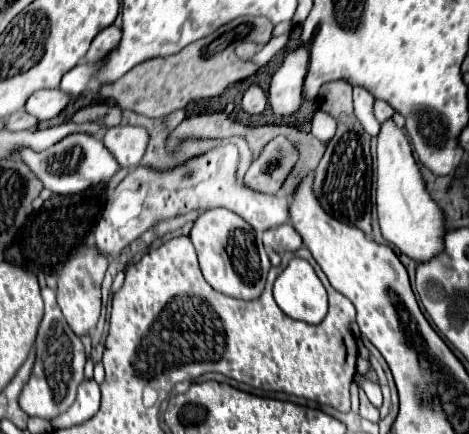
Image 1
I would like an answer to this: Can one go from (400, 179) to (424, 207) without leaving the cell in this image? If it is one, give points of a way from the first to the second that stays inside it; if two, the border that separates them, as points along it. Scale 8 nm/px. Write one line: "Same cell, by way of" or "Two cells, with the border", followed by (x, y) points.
Same cell, by way of (415, 187)

